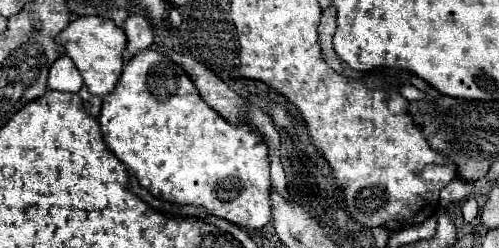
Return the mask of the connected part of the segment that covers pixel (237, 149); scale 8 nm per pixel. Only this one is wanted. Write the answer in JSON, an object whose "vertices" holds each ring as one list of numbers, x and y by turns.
{"vertices":[[153,49,141,51,125,63,123,75,115,89,103,97,99,125,107,147,119,161,131,169,139,185,151,195,169,201,173,205,199,205,207,213,227,219,241,229,255,231,271,221,271,177,267,145,259,133,247,125,231,125,221,115,213,113,209,105,197,95,191,79,177,67,167,55]]}

